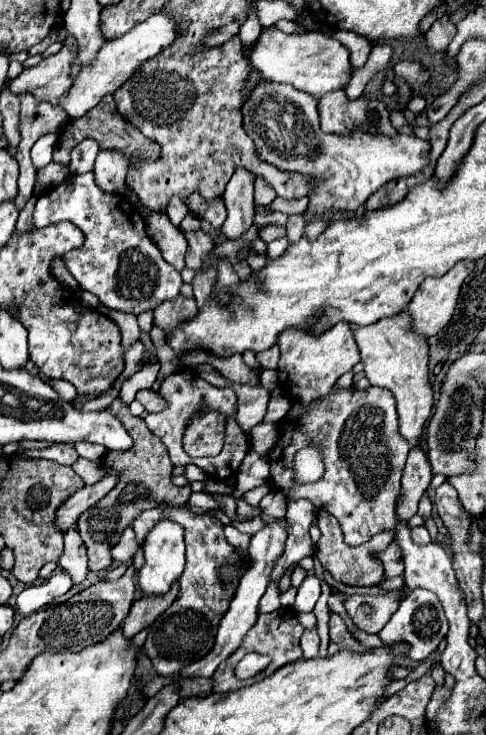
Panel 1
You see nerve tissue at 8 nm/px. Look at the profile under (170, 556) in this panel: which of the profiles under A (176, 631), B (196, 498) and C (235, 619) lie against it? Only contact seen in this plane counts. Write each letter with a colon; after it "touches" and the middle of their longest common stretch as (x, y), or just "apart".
A: touches (183, 538)
B: apart
C: apart

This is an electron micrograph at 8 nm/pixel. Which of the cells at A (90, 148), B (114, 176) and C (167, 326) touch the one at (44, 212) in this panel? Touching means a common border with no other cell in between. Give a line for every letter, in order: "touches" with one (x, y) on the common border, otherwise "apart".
A: touches (81, 174)
B: touches (103, 190)
C: touches (165, 301)

